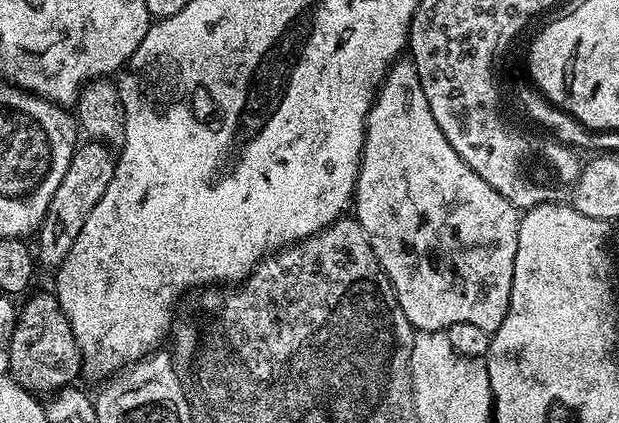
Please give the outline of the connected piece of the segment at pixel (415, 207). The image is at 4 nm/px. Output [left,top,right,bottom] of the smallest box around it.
[353,60,520,334]

